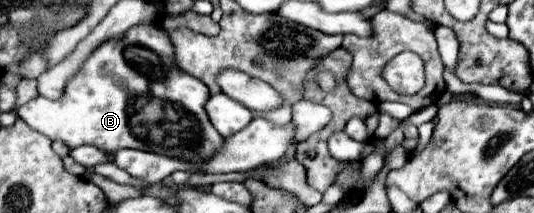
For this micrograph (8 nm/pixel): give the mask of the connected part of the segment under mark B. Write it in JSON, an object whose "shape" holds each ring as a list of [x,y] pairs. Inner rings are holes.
{"shape":[[[153,22],[133,26],[123,38],[103,42],[67,82],[65,94],[57,102],[37,96],[19,106],[19,118],[47,138],[65,142],[69,148],[83,144],[93,144],[103,152],[141,148],[183,160],[205,160],[223,142],[223,136],[211,126],[205,114],[203,106],[207,98],[207,86],[177,68],[167,32]],[[151,100],[159,100],[167,108],[173,106],[173,120],[153,122],[147,118],[145,108]]]}

